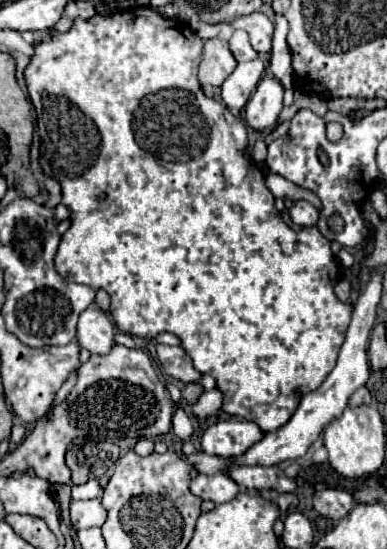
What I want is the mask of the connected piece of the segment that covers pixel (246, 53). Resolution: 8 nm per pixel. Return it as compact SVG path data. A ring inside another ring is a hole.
M235 30L229 46L231 46L231 52L233 52L233 56L235 56L237 62L247 62L247 60L253 60L253 58L259 56L255 52L255 48L251 46L249 36L247 36L245 30Z

